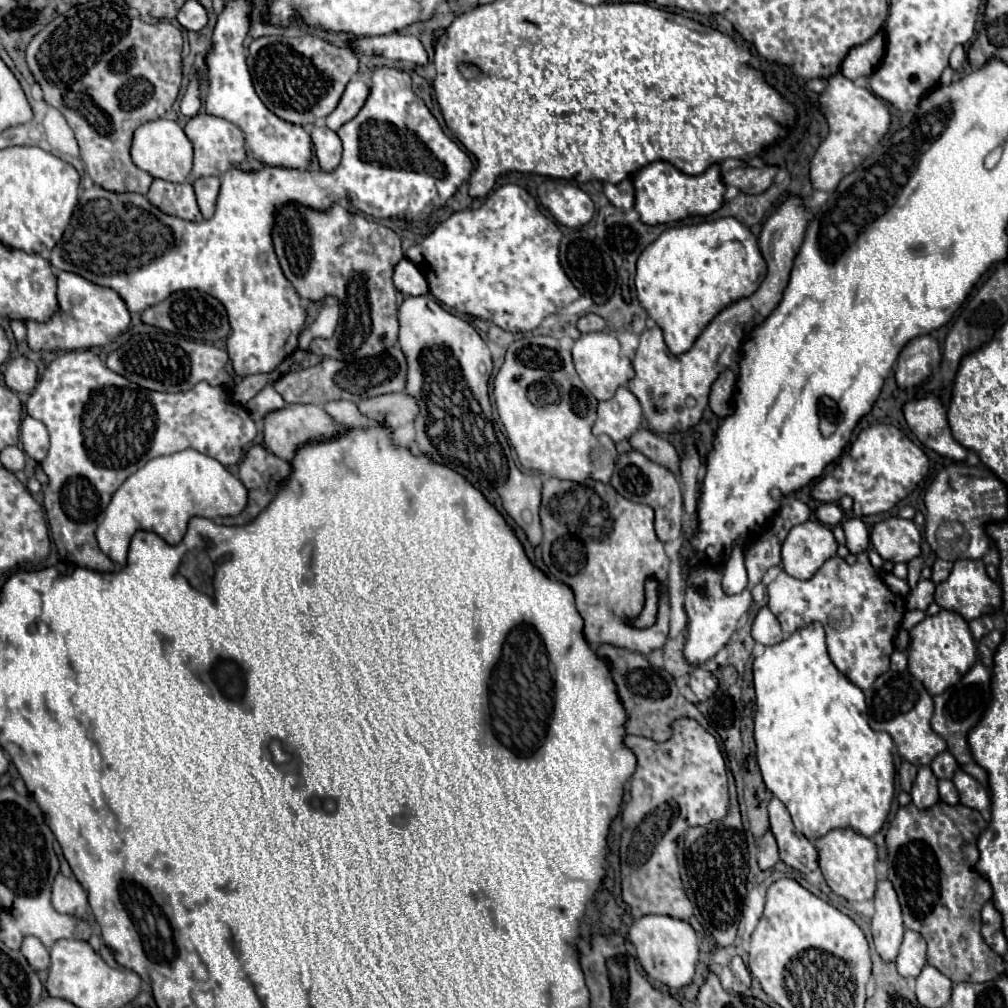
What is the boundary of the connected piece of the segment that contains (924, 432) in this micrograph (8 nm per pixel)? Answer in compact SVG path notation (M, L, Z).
M927 392L921 398L909 400L903 404L903 414L911 432L927 448L957 462L963 462L967 458L969 450L953 438L947 424L947 410L939 396Z

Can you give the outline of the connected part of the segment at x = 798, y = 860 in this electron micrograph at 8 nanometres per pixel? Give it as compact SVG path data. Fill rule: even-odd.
M771 798L769 802L769 822L779 844L781 860L803 874L813 872L817 868L817 850L803 834L795 830L791 816L779 798Z

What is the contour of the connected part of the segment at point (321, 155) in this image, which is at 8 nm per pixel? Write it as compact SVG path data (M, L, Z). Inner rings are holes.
M317 124L315 130L311 132L311 140L313 140L319 168L323 172L333 172L341 162L341 140L339 140L339 136L333 130L329 130L327 126Z

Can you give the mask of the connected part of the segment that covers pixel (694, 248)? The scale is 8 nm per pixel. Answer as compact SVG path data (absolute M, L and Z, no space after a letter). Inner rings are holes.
M735 218L668 227L636 263L636 298L663 330L671 354L687 352L703 328L729 304L751 296L767 274L757 238Z

